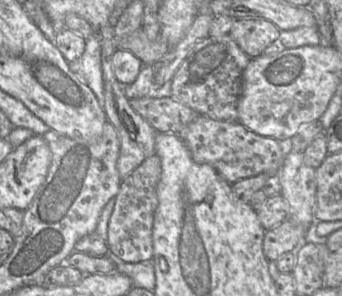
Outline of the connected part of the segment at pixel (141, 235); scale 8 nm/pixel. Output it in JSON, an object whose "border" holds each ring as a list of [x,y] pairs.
{"border":[[[157,154],[147,157],[120,185],[115,205],[108,223],[108,255],[115,255],[128,263],[152,259],[152,229],[154,212],[158,205],[157,185],[161,176],[161,160]]]}

